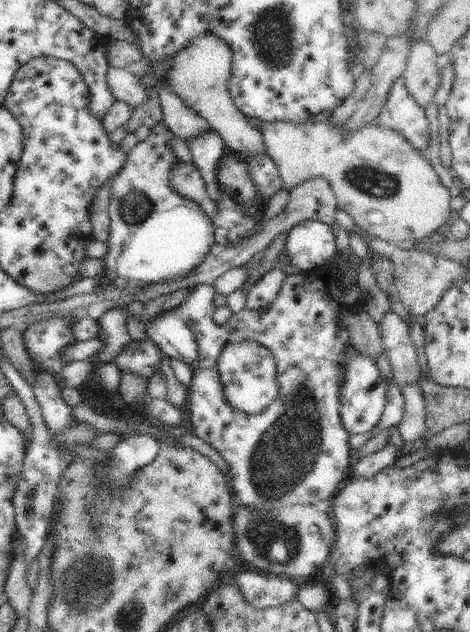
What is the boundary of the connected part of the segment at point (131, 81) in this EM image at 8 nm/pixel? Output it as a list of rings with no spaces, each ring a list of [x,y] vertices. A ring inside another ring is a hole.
[[[108,67],[106,76],[108,90],[116,100],[126,101],[132,109],[147,100],[146,91],[129,68]]]

